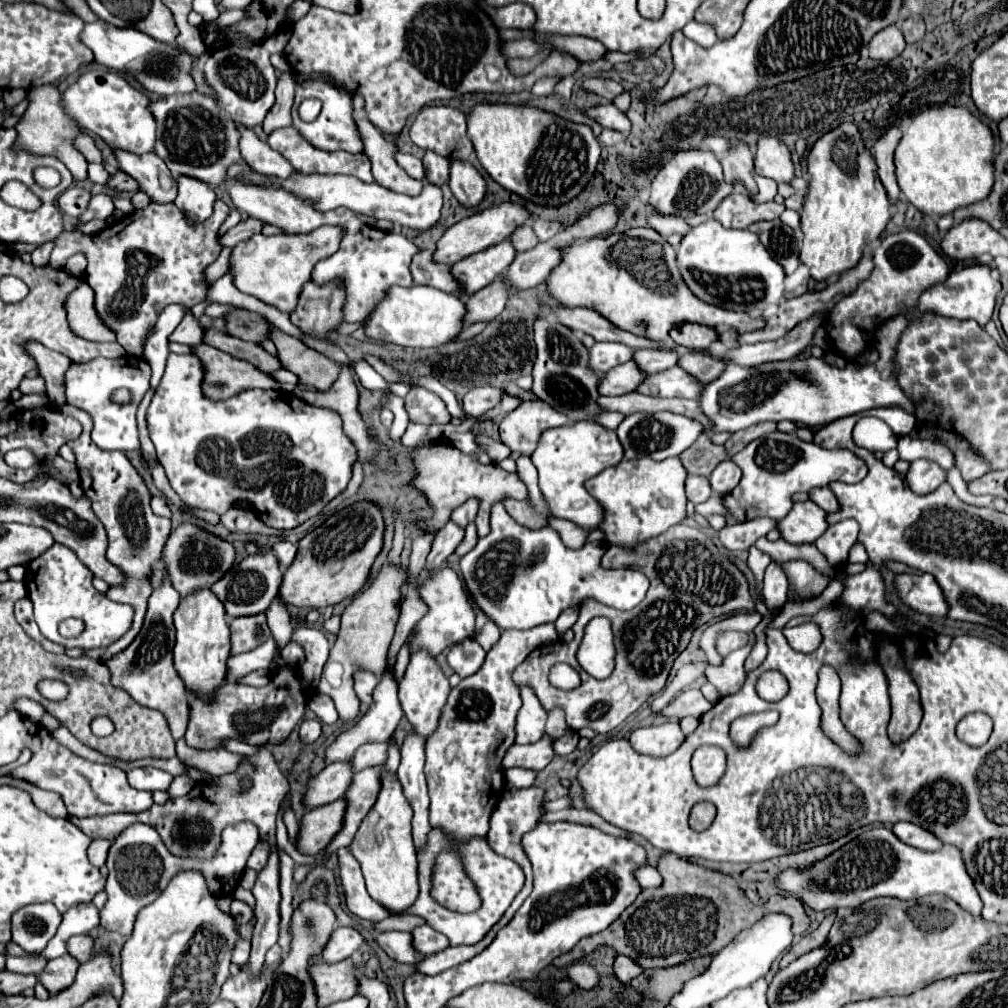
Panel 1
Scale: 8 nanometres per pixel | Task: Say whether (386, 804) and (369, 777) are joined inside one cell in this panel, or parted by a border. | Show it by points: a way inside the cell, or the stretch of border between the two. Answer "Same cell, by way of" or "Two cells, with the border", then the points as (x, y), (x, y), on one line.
Two cells, with the border (347, 847), (350, 845), (355, 831), (358, 831), (362, 820), (368, 815), (374, 804), (376, 804), (380, 790), (382, 790), (384, 769)

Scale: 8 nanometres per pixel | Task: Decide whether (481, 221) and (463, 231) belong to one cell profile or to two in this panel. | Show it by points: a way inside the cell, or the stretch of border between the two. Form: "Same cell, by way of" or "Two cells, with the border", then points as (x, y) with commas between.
Same cell, by way of (472, 227)

